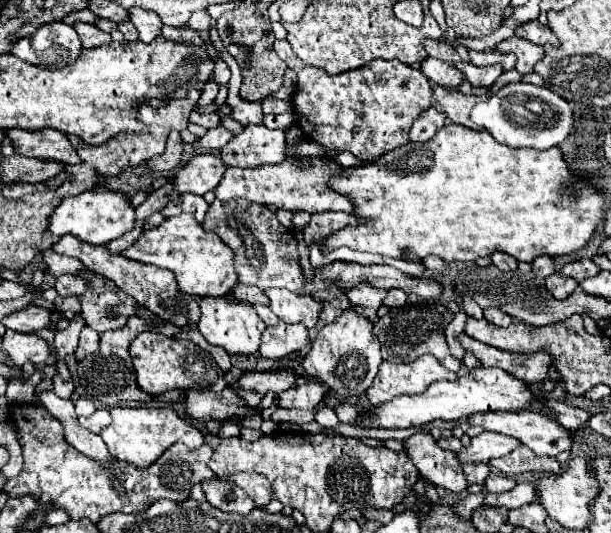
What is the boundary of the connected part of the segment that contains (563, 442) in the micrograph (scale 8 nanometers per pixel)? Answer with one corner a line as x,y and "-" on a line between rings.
491,411
489,415
473,415
473,417
469,417
469,423
479,425
479,427
483,427
487,431
495,431
495,433
515,437
517,441
527,445
539,457
543,457
543,455
555,457
557,453
571,449
571,443
573,443
571,431
561,427
557,421
547,419
545,415
537,415
533,411
523,411
521,415
513,415
513,411

